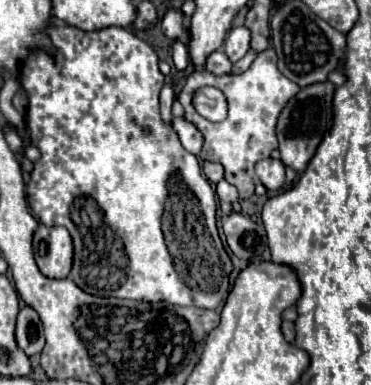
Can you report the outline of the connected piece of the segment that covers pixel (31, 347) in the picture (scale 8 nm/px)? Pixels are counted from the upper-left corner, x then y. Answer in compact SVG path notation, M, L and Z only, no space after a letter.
M24 306L18 314L18 324L16 324L16 340L18 346L28 354L38 354L44 348L44 330L40 316L32 306Z

